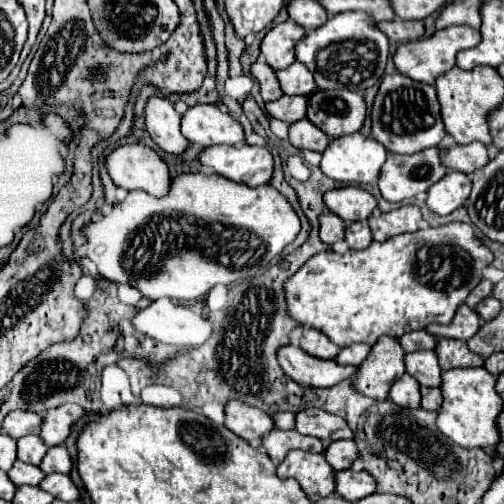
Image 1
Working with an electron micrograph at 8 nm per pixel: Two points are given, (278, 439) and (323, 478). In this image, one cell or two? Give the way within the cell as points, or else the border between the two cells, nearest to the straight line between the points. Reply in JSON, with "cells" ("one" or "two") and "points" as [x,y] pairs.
{"cells":"two","points":[[277,463],[281,463],[284,460],[284,457],[291,450],[300,450],[305,452],[314,452],[317,454],[322,454]]}

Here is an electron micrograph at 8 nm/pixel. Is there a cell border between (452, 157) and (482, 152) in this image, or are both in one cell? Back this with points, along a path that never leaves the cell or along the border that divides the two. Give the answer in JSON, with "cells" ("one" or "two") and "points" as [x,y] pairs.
{"cells":"one","points":[[470,150]]}

